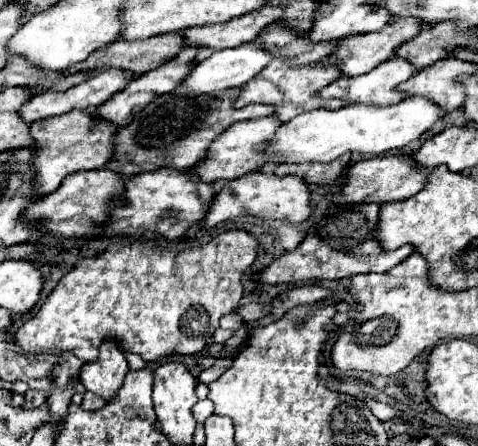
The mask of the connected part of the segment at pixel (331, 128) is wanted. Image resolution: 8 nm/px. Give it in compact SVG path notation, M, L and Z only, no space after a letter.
M411 96L391 106L347 104L339 110L313 110L299 114L277 130L275 140L267 150L271 162L333 162L345 150L363 156L379 156L393 148L403 148L431 130L447 112L423 96Z

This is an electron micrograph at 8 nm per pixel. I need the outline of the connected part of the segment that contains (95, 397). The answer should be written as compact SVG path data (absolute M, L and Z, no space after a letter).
M85 392L83 402L81 402L81 408L85 408L85 410L97 410L97 408L101 408L101 406L105 406L105 404L107 404L107 400L101 398L99 394Z

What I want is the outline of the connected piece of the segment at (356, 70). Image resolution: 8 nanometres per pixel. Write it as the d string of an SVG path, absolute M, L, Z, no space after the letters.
M397 18L389 26L385 26L385 30L369 32L369 34L355 34L355 36L343 38L341 40L341 50L337 50L337 54L333 54L333 58L325 58L325 62L337 62L337 66L341 66L341 70L345 70L343 76L365 74L365 72L373 70L379 62L385 62L387 58L393 58L393 52L401 44L409 42L411 38L415 38L425 28L429 28L429 24L419 22L419 18Z

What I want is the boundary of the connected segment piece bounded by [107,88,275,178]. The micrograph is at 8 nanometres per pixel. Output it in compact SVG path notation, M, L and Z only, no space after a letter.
M225 88L209 96L191 96L179 92L159 96L155 102L147 104L129 126L117 132L115 156L107 164L107 168L117 170L117 174L125 174L125 178L141 172L153 172L161 166L173 166L179 170L193 168L207 156L209 144L231 124L275 114L275 108L265 104L249 104L243 108L235 108L235 100L239 94L241 88Z

